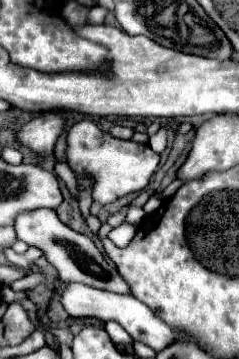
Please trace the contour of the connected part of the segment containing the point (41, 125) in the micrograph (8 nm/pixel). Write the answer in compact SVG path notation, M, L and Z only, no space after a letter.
M41 114L17 130L17 142L35 154L51 154L53 146L63 130L65 120L61 114Z

